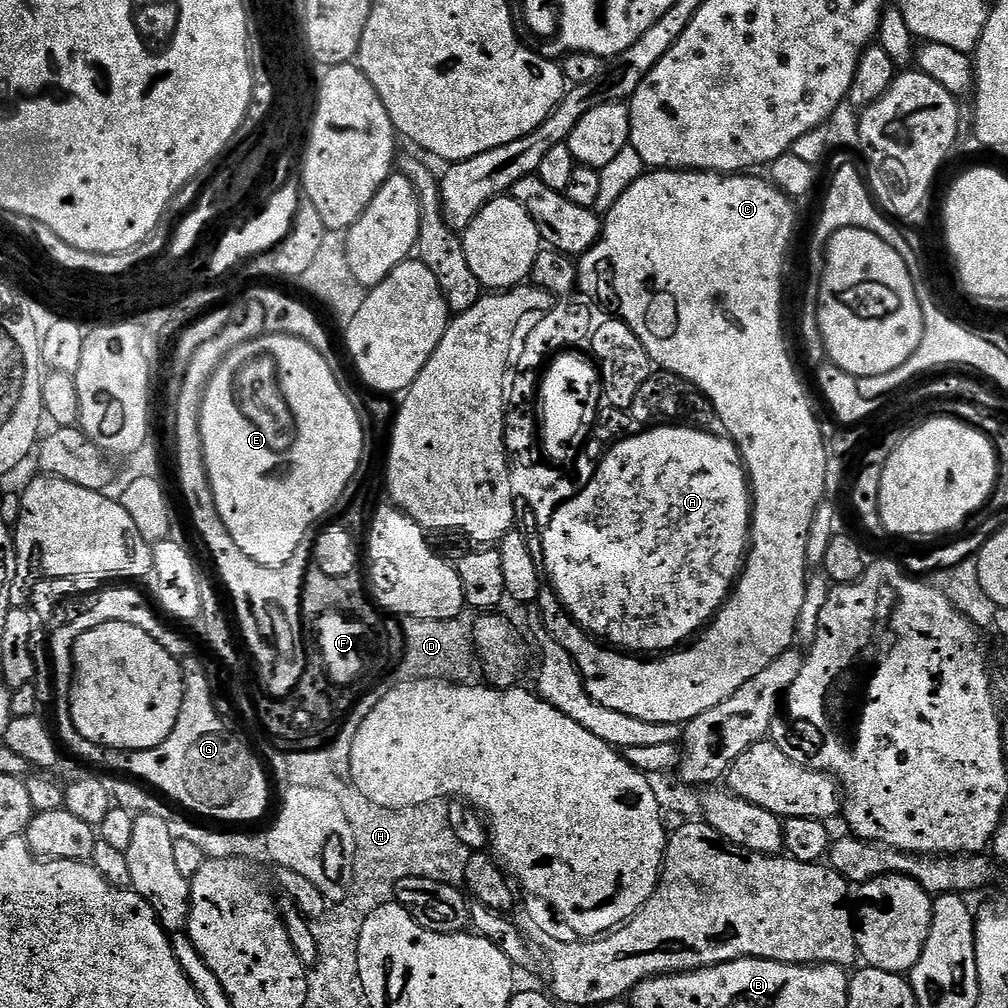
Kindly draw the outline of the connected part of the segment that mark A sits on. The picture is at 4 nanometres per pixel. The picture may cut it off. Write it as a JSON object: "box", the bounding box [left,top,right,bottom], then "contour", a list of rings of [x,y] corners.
{"box":[542,426,754,654],"contour":[[[652,426],[638,432],[613,443],[605,451],[609,452],[605,454],[604,461],[600,460],[596,465],[591,488],[584,495],[572,497],[561,505],[550,518],[549,524],[542,528],[545,552],[543,571],[552,575],[551,587],[567,608],[568,615],[573,616],[580,627],[593,637],[632,654],[664,654],[691,641],[728,599],[746,563],[746,553],[750,547],[750,517],[754,504],[750,499],[750,477],[740,459],[740,452],[736,449],[736,441],[727,435],[701,432],[699,428],[687,426]]]}

